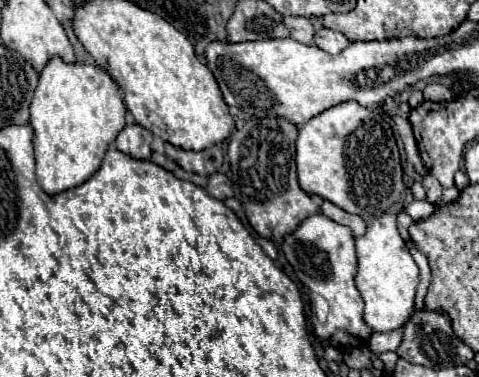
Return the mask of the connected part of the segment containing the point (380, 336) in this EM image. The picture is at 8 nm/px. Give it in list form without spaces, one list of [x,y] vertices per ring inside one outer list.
[[[395,329],[391,333],[373,333],[371,335],[371,351],[373,353],[383,353],[383,351],[395,351],[401,343],[401,333],[403,329]]]

